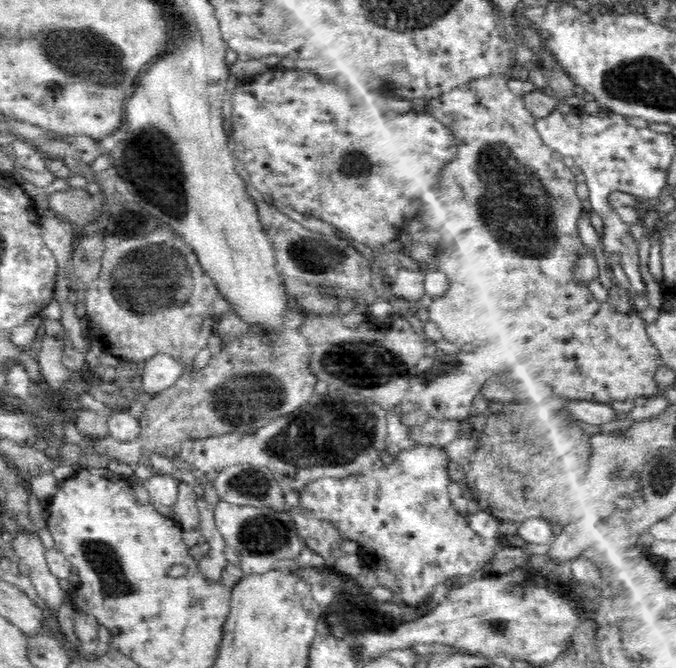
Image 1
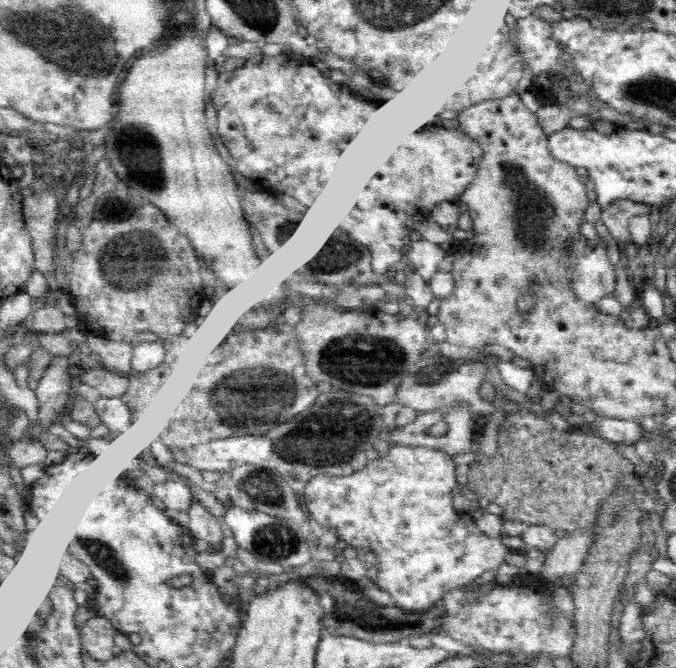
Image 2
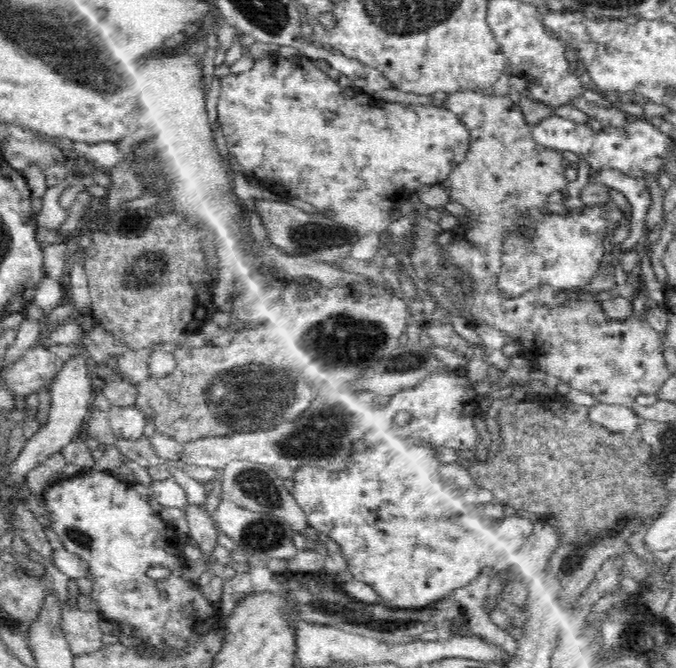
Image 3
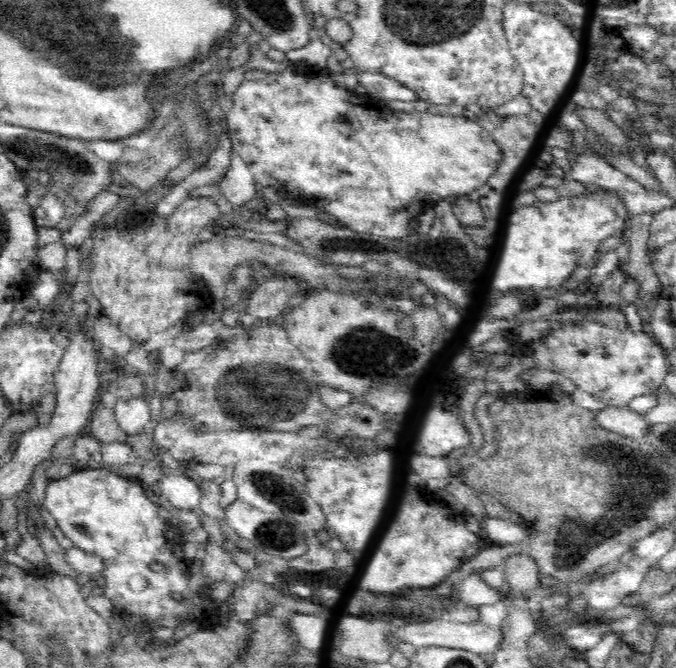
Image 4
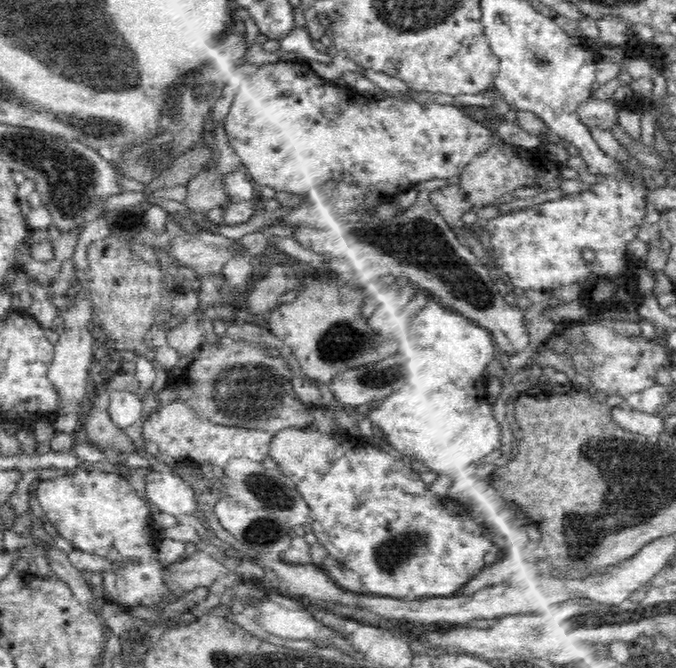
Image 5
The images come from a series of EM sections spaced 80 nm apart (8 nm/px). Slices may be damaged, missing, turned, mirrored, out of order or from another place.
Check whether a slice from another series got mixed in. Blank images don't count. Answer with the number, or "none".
none

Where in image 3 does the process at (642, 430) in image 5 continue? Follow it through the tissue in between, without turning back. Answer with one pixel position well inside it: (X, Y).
(621, 418)

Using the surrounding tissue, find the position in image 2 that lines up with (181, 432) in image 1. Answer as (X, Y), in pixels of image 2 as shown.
(187, 433)

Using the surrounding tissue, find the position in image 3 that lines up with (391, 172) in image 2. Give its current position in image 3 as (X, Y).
(371, 154)

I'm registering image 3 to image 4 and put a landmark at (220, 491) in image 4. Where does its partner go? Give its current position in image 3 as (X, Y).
(210, 493)

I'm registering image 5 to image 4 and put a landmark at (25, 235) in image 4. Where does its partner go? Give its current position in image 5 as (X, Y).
(20, 236)

